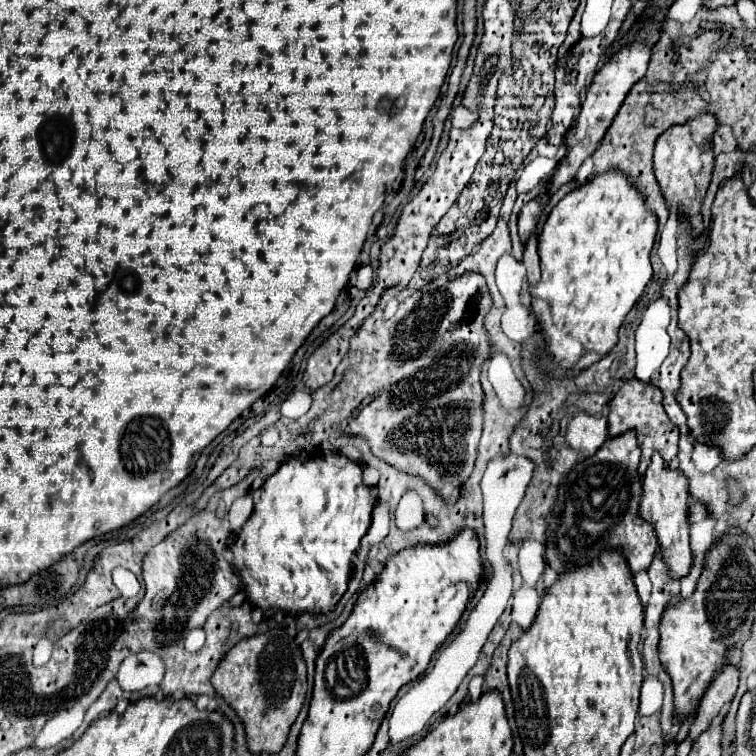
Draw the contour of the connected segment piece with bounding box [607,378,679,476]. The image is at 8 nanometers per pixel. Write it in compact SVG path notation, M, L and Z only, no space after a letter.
M625 380L619 390L615 392L613 400L609 402L609 414L607 414L607 420L609 420L609 438L613 436L621 436L629 430L635 430L637 432L637 440L639 440L639 446L641 446L641 464L639 464L639 476L645 474L647 466L649 466L649 460L651 460L651 454L657 450L665 462L665 466L671 464L671 460L677 456L677 440L679 440L679 430L675 428L675 424L671 424L671 420L667 418L667 414L663 412L663 406L661 406L661 394L659 394L659 388L651 386L651 384L643 384L641 380Z

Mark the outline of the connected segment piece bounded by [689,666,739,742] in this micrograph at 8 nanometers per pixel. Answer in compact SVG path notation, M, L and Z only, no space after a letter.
M735 666L723 668L723 672L715 678L715 682L711 684L711 688L707 690L707 694L701 700L697 718L693 720L693 724L689 728L691 742L695 742L709 728L709 724L721 714L721 710L733 700L737 682L739 682L739 668L735 668Z

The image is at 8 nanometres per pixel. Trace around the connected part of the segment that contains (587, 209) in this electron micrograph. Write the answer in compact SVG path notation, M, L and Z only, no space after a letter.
M605 172L593 180L589 180L587 184L575 188L573 192L569 192L549 214L545 226L543 226L543 232L539 236L539 266L541 266L541 278L537 284L533 284L529 288L531 292L531 310L533 310L533 316L539 324L539 332L543 332L545 336L545 348L541 348L541 354L543 358L539 360L539 368L543 374L547 376L553 376L557 380L563 380L563 378L571 378L571 376L579 376L585 368L589 368L591 364L599 362L601 358L605 358L613 346L619 342L619 328L625 320L625 316L629 314L629 310L635 306L635 302L639 300L639 296L643 294L647 282L651 280L653 276L653 270L651 270L651 260L649 260L649 254L651 254L651 248L653 248L653 242L655 242L655 236L657 236L657 220L655 216L647 210L645 206L645 200L639 196L639 192L635 190L635 186L631 186L631 182L621 174L621 172Z

